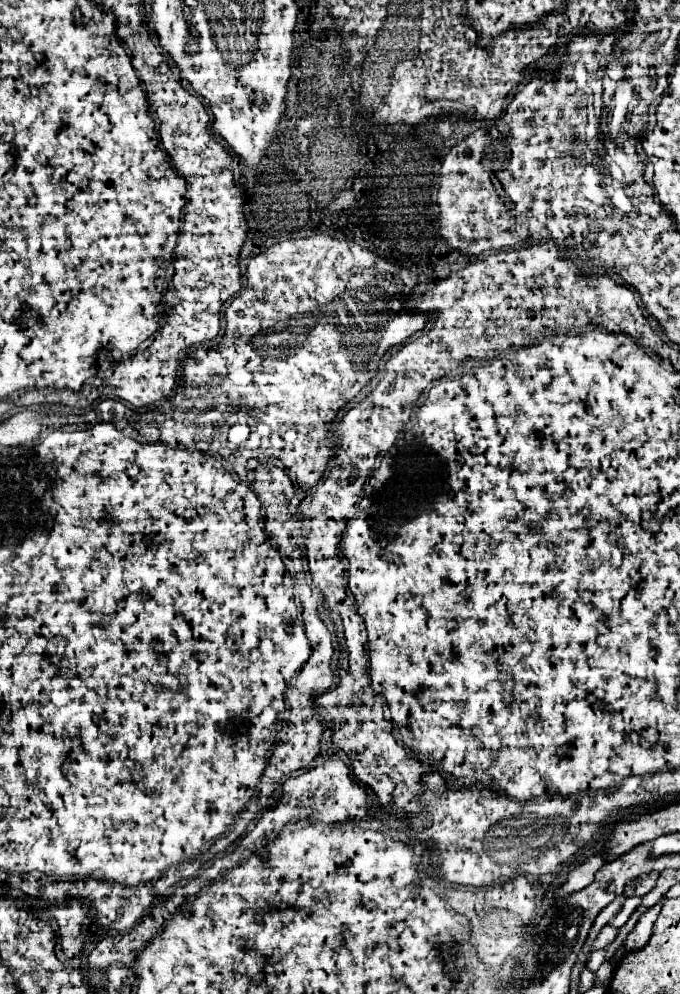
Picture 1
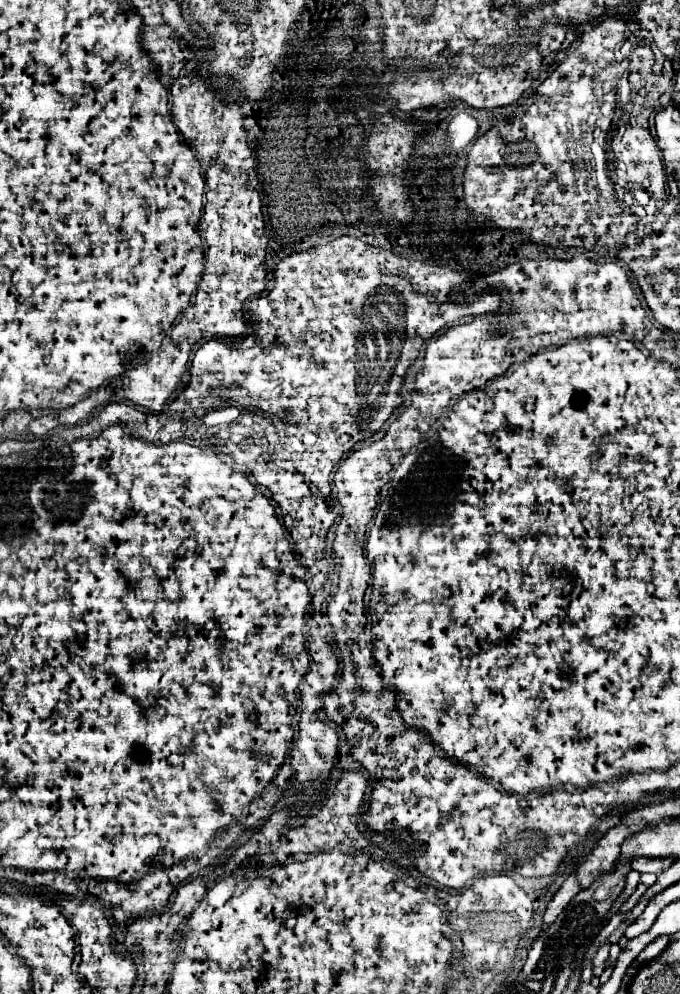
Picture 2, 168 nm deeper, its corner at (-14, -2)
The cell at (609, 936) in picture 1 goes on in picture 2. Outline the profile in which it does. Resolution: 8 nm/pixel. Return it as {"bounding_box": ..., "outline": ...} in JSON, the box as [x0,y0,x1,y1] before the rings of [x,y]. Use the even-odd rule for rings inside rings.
{"bounding_box":[594,942,610,976],"outline":[[[606,942],[606,944],[602,944],[600,948],[598,948],[598,952],[596,952],[596,956],[594,956],[594,976],[600,976],[602,972],[604,972],[604,964],[606,964],[606,960],[608,960],[608,952],[610,952],[610,942]]]}

